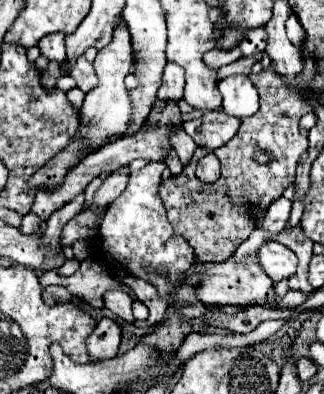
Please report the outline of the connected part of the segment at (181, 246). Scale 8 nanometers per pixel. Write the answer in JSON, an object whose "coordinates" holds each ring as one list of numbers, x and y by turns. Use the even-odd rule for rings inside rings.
{"coordinates":[[149,162,145,168,131,172,127,190,107,208,107,214,99,230,99,238,101,238,101,250,105,258,117,258,115,266,125,268,127,272,155,284,159,294,171,294,173,282,181,276,183,270,187,270,195,262,195,256,191,246,183,238,173,236,173,226,167,220,167,212,159,196,163,170,165,164],[147,268,149,272,145,272],[159,268,169,270,169,278,159,276,155,272]]}

